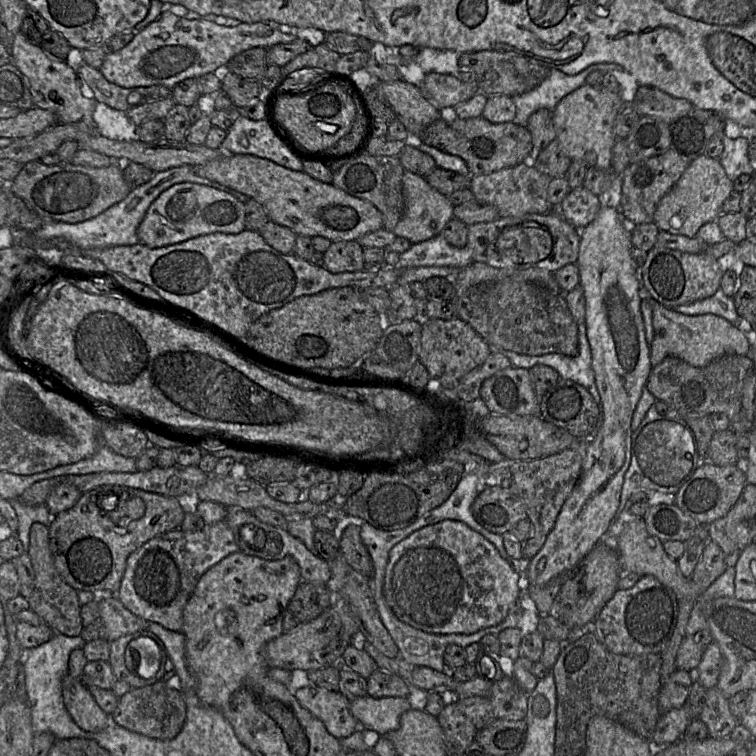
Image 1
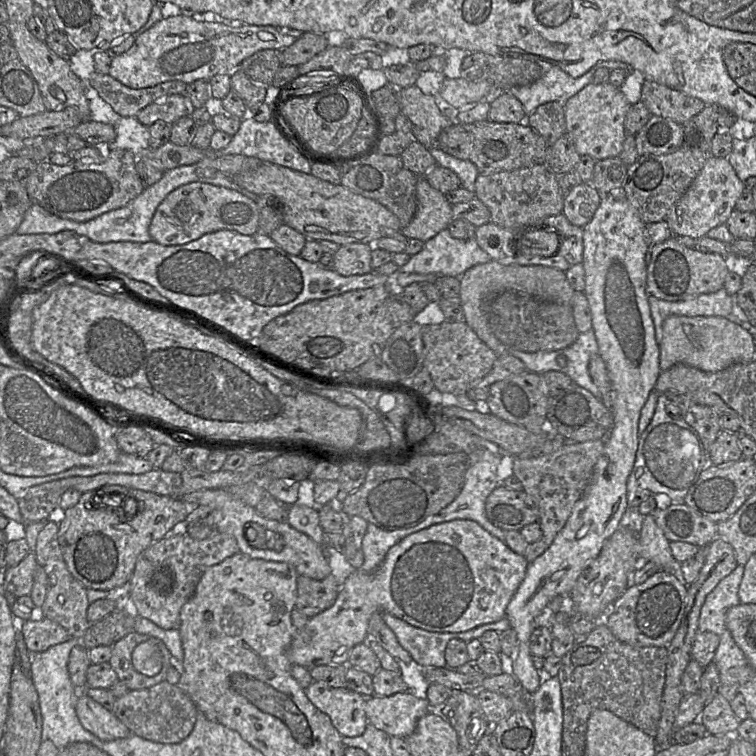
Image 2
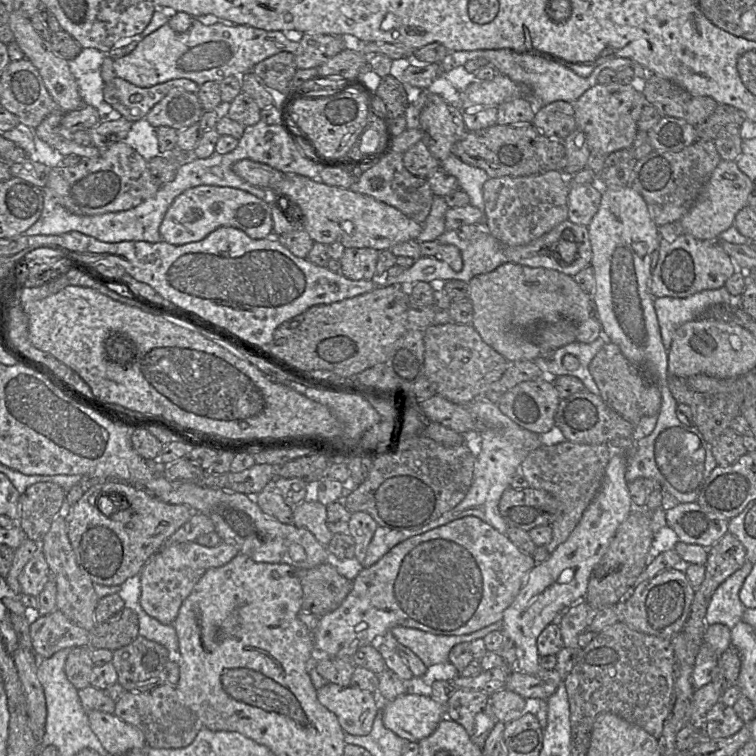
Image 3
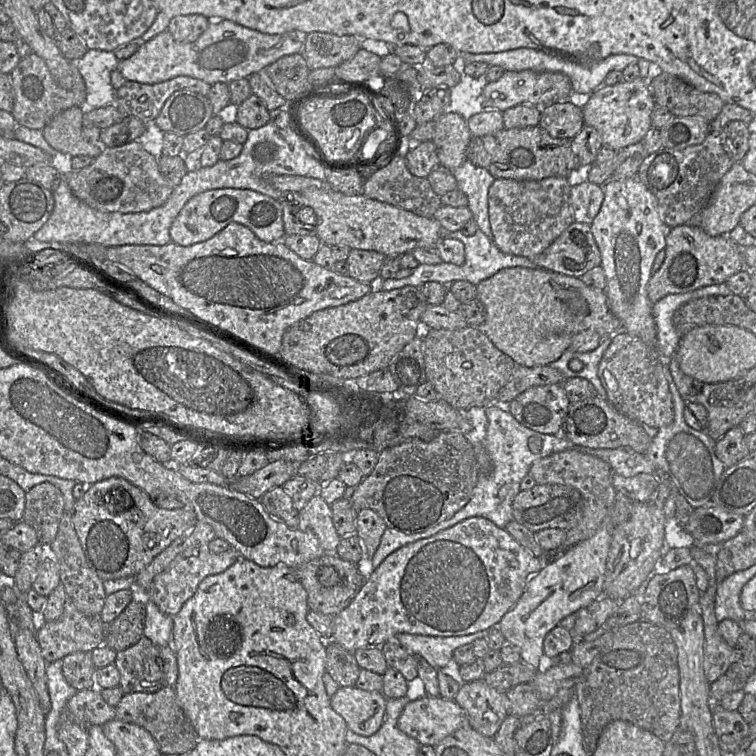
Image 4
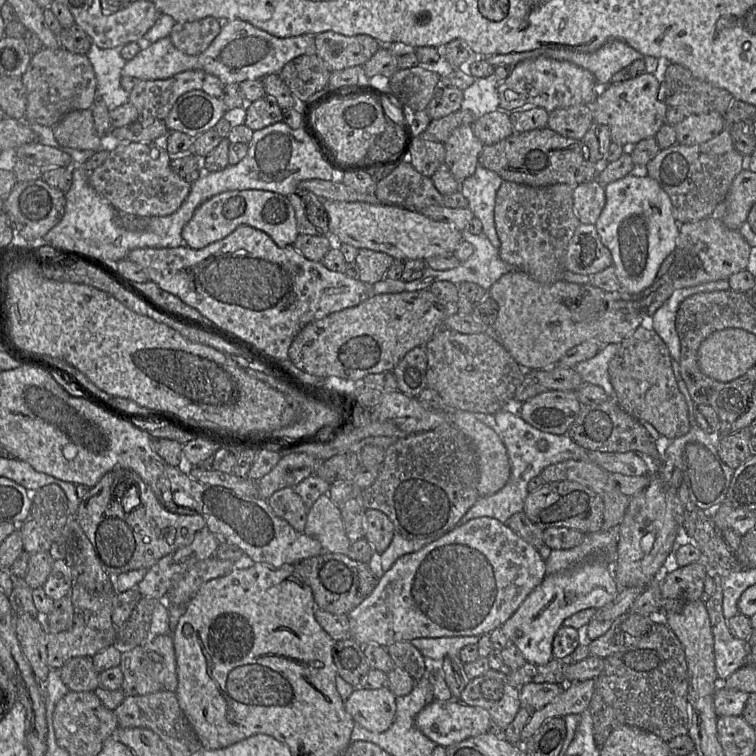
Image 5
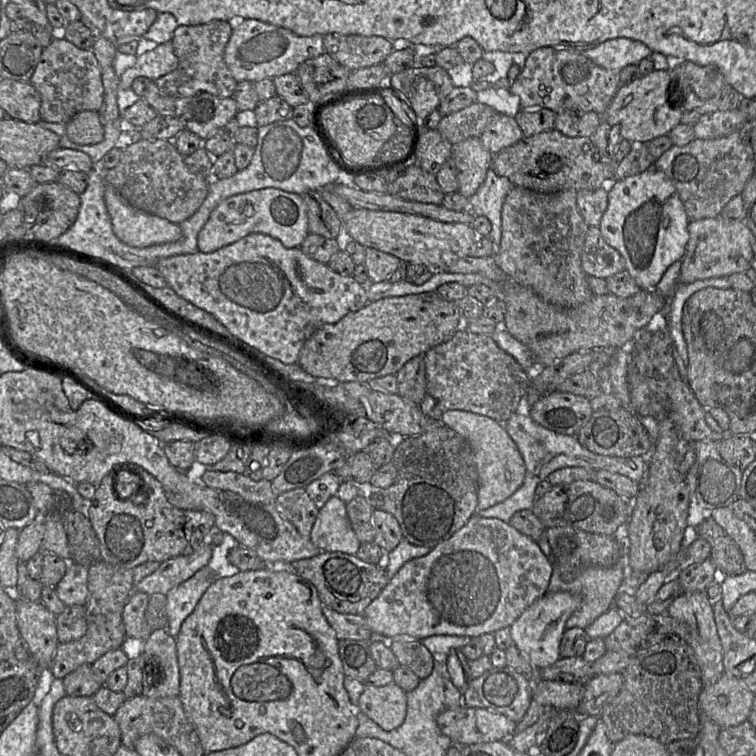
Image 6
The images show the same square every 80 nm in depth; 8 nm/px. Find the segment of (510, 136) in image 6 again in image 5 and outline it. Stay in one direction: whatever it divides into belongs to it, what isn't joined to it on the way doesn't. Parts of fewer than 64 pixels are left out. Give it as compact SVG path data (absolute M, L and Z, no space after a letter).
M501 110L482 115L473 122L471 128L484 145L495 144L515 132L509 112Z

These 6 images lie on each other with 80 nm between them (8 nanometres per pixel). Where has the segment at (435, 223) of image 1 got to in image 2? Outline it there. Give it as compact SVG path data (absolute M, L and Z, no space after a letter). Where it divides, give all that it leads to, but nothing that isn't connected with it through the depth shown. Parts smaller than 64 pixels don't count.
M424 176L416 185L417 210L410 223L401 229L408 239L426 242L447 229L452 219L452 204L445 195L434 189Z

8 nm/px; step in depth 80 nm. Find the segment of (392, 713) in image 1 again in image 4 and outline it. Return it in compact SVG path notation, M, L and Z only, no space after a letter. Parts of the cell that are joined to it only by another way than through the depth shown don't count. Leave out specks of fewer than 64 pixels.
M425 696L410 701L397 721L398 728L421 745L436 746L450 734L470 727L454 700Z

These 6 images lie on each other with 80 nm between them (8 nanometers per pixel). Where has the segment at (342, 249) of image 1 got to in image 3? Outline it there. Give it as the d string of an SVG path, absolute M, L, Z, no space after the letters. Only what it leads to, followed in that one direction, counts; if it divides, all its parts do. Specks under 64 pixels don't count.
M370 247L345 248L341 258L342 274L351 280L376 277L376 263L379 251Z

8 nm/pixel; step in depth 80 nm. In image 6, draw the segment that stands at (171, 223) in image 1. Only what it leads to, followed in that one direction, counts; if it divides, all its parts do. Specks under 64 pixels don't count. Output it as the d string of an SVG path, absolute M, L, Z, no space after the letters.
M264 188L230 196L211 212L197 237L198 250L212 253L250 233L263 233L279 240L286 248L299 247L309 234L306 206L300 194Z

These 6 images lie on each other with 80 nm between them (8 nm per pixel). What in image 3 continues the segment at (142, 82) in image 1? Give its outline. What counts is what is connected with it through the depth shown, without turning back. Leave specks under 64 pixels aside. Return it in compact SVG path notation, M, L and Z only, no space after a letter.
M194 20L191 28L184 33L175 32L166 23L143 38L131 53L114 60L114 69L118 78L142 88L179 78L192 80L200 86L208 81L220 82L229 76L241 76L264 59L282 51L294 53L298 47L299 43L289 40L282 31L267 31L233 22L205 25Z

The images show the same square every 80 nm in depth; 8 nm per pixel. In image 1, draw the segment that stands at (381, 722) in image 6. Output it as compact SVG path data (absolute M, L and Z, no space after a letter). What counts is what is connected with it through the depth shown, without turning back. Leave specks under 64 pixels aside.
M310 684L296 690L294 696L335 738L347 738L356 732L358 721L350 711L351 700L342 692Z

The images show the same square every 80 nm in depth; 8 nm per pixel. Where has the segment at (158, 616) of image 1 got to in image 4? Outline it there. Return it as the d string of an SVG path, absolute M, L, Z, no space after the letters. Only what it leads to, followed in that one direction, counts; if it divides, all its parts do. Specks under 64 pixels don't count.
M208 549L191 556L178 556L153 580L149 591L150 600L157 605L162 613L174 617L184 603L194 595L204 578L224 572L237 561L238 557L239 554L235 550L215 554Z

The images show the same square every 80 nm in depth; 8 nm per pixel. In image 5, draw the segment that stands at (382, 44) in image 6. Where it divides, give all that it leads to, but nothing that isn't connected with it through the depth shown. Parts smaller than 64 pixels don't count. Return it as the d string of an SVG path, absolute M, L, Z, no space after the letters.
M326 31L315 35L314 39L316 55L330 71L361 66L381 47L379 41L366 34L346 36Z

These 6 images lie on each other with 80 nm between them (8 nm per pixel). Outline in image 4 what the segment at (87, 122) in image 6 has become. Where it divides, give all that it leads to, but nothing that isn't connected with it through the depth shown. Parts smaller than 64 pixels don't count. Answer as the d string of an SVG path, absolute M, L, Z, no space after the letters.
M72 107L58 113L42 129L45 140L61 153L96 158L101 149L83 137L83 115L83 108L80 107Z

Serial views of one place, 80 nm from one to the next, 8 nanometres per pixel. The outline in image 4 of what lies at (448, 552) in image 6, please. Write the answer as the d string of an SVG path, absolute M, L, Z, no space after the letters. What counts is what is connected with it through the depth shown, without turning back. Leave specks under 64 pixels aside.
M470 517L456 525L438 532L437 534L410 543L391 553L373 571L366 583L352 600L352 602L339 614L333 616L333 636L331 641L341 645L344 649L355 652L358 649L368 647L380 647L389 642L395 641L396 636L401 633L419 634L425 636L463 636L479 631L496 627L502 617L514 607L521 597L526 584L531 576L538 573L544 565L544 560L534 556L529 550L520 545L506 529L499 528L490 520L484 517Z

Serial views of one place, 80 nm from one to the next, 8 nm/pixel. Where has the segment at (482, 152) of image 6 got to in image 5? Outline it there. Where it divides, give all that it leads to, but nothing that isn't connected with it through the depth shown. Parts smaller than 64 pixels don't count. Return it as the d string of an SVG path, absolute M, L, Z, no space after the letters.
M471 125L457 127L444 143L445 163L460 184L474 174L484 144L476 137Z

